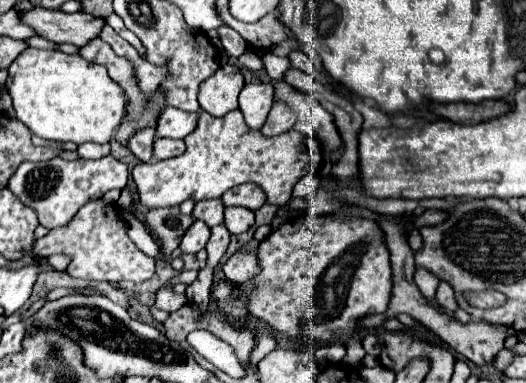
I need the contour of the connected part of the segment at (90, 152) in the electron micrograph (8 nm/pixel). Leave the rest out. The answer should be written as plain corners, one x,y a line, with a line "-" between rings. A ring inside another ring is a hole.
86,142
86,144
78,146
78,156
80,158
102,158
106,154
110,154
110,144
92,144
92,142

